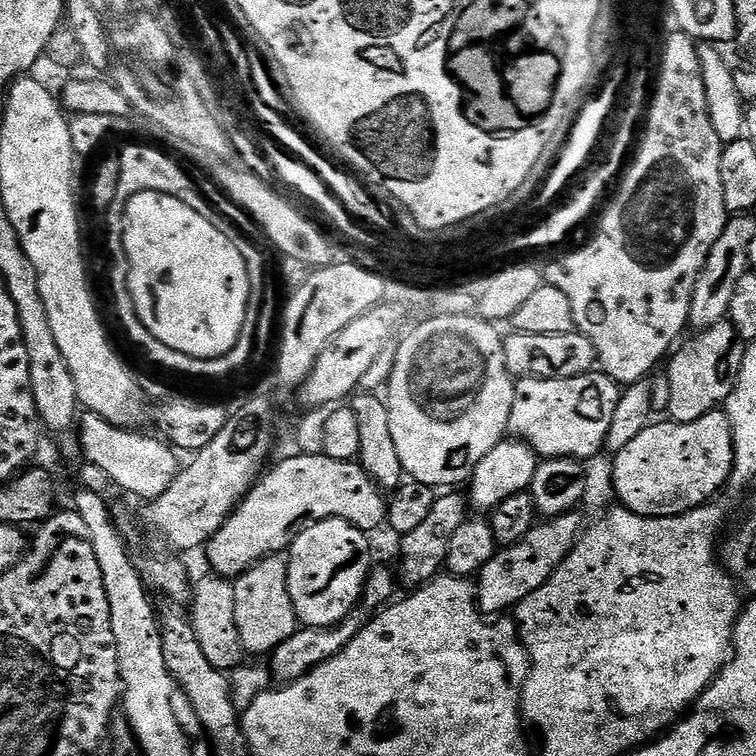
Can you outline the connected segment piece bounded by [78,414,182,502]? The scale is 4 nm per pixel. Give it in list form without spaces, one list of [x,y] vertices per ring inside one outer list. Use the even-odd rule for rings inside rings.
[[[88,414],[85,417],[78,424],[78,448],[82,456],[84,452],[83,459],[87,463],[103,470],[117,489],[121,488],[122,491],[144,500],[143,502],[157,500],[162,494],[166,494],[182,464],[181,461],[176,461],[177,453],[163,439],[155,435],[143,436],[140,430],[120,428],[117,424],[106,422],[101,416]]]

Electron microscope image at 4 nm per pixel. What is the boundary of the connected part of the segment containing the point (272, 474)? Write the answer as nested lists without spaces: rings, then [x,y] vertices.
[[[323,454],[293,455],[276,465],[273,463],[261,475],[208,541],[206,553],[212,567],[209,569],[215,575],[235,578],[258,561],[291,549],[296,535],[309,524],[343,518],[365,534],[372,534],[379,524],[385,523],[388,515],[385,493],[376,487],[359,463],[335,460]]]

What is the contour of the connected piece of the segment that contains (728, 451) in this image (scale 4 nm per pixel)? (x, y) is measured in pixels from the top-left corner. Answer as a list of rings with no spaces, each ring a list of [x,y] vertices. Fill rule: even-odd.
[[[724,410],[707,412],[694,422],[677,424],[649,423],[642,429],[638,438],[630,442],[621,452],[615,453],[612,464],[612,488],[623,507],[640,516],[681,516],[695,508],[709,503],[720,487],[729,483],[734,462],[732,449],[732,431],[728,421],[728,413]]]

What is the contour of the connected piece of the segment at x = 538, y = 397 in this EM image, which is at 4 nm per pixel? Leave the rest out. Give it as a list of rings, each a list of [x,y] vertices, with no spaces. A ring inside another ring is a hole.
[[[599,370],[582,374],[578,378],[562,378],[561,380],[539,380],[537,376],[526,376],[515,381],[516,393],[514,406],[510,410],[508,431],[520,443],[528,445],[537,457],[557,460],[570,458],[588,462],[604,448],[604,439],[610,430],[610,422],[614,418],[614,406],[618,406],[621,385],[615,384],[609,376]]]

